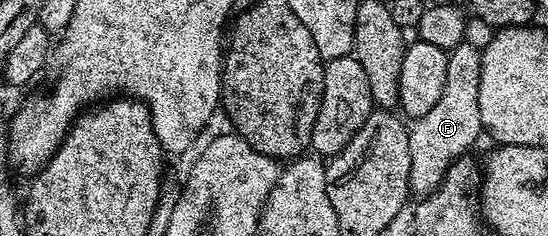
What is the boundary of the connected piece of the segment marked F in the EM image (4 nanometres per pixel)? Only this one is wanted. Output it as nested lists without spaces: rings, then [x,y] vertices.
[[[466,41],[448,51],[446,64],[446,88],[438,96],[438,104],[426,112],[426,116],[415,119],[408,130],[410,140],[409,191],[413,195],[432,194],[444,183],[444,174],[452,163],[465,157],[468,150],[479,140],[484,125],[478,112],[478,84],[482,80],[482,50]]]

